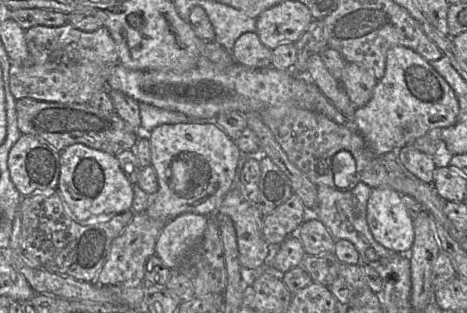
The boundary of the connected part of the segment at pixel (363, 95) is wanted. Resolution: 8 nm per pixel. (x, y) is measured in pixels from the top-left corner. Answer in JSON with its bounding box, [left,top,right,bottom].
[339,62,378,107]

